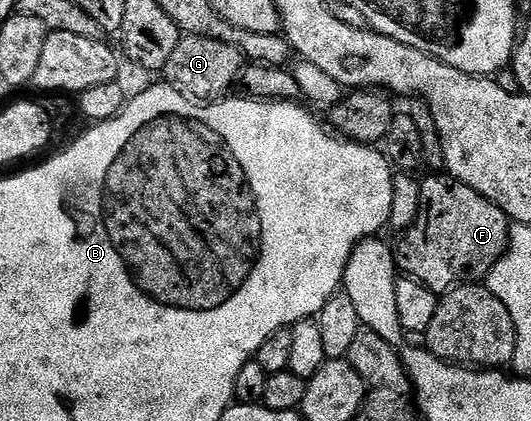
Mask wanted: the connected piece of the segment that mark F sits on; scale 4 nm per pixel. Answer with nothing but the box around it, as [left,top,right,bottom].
[397,172,513,296]

